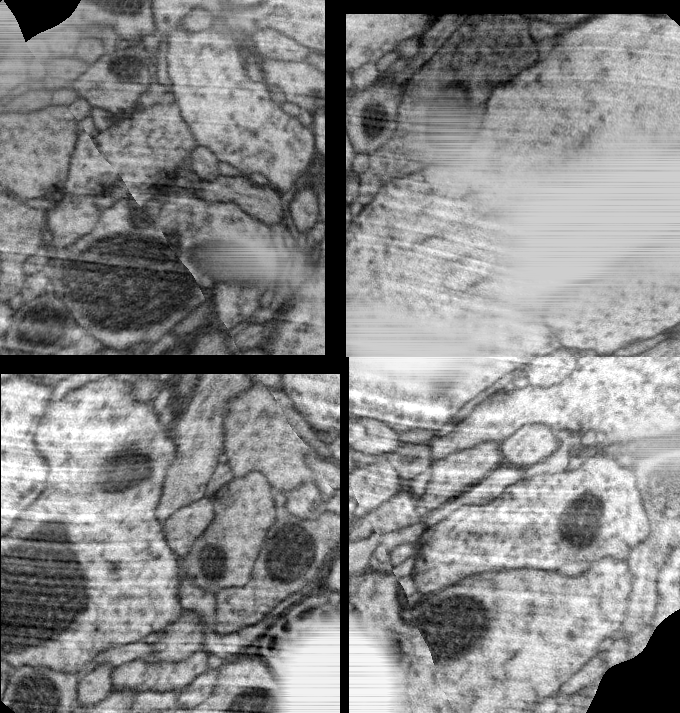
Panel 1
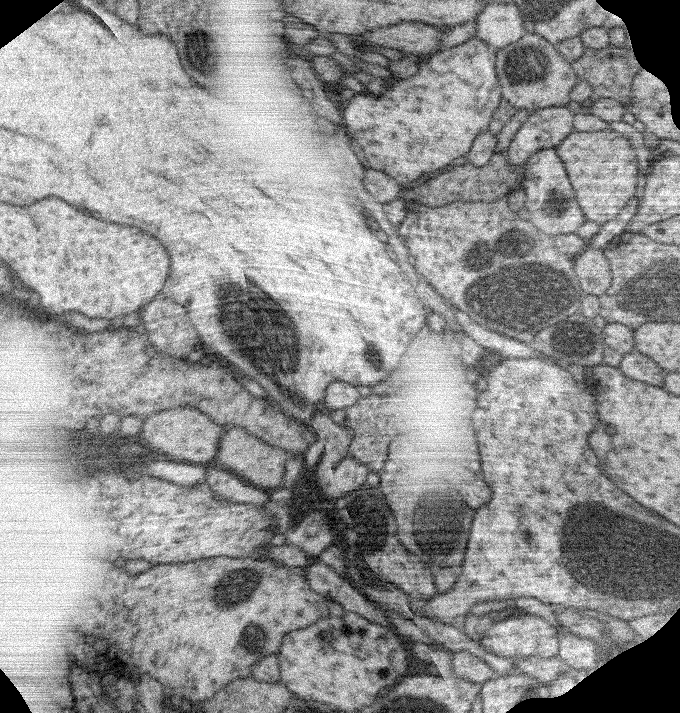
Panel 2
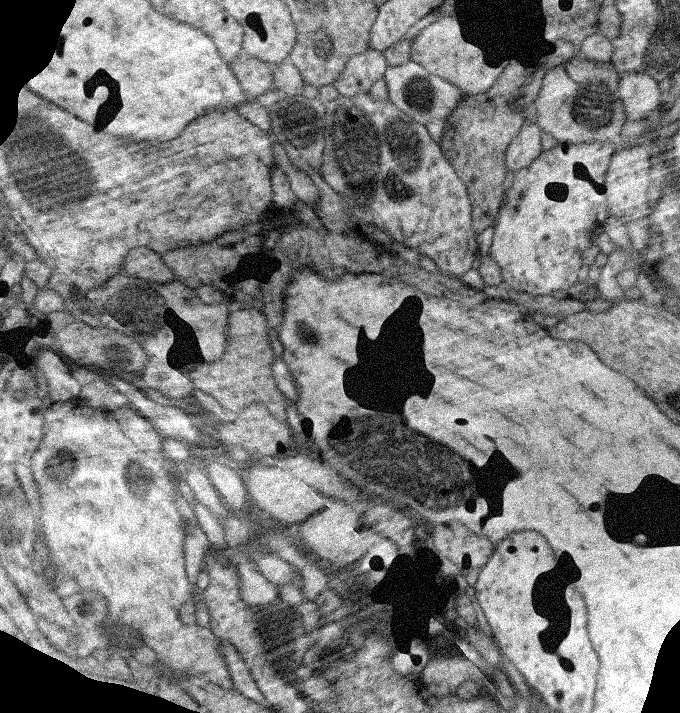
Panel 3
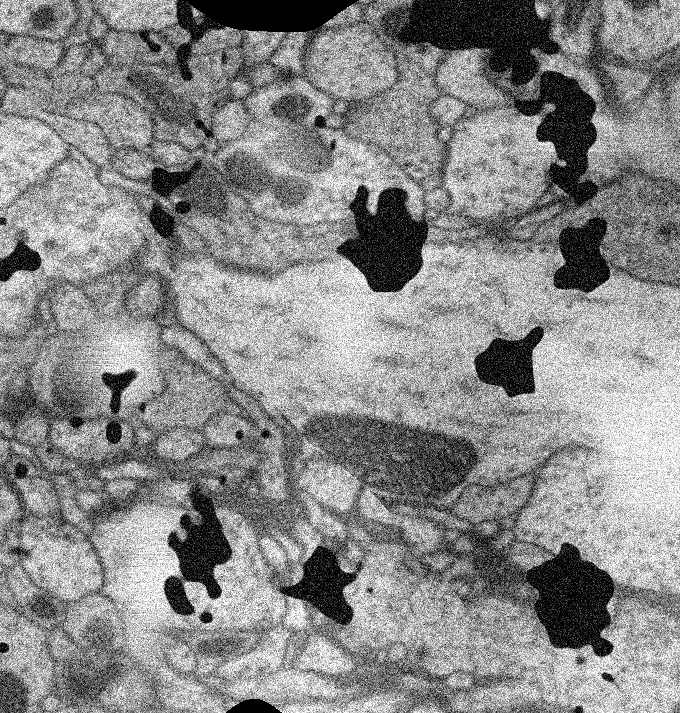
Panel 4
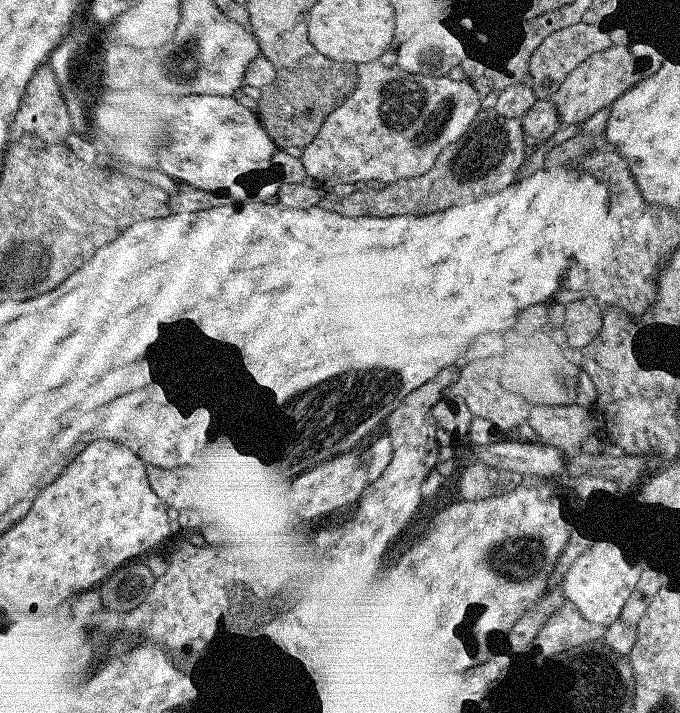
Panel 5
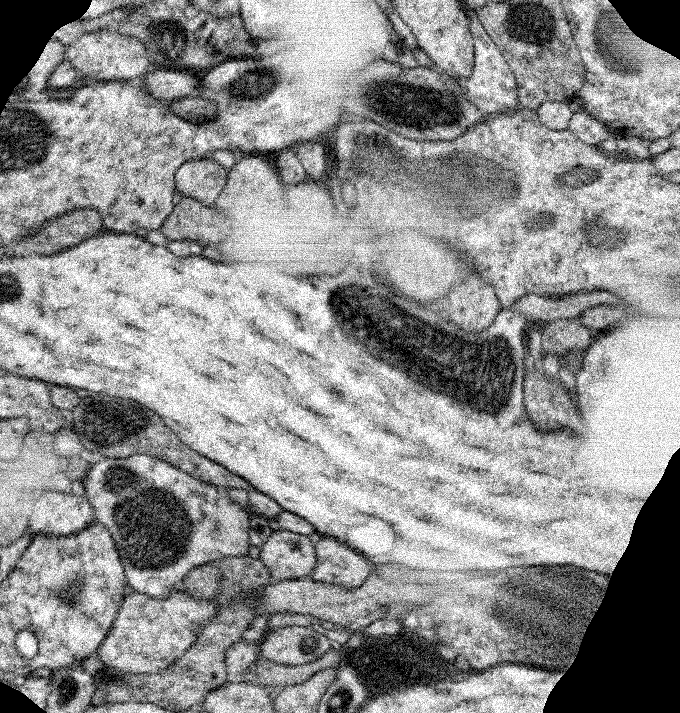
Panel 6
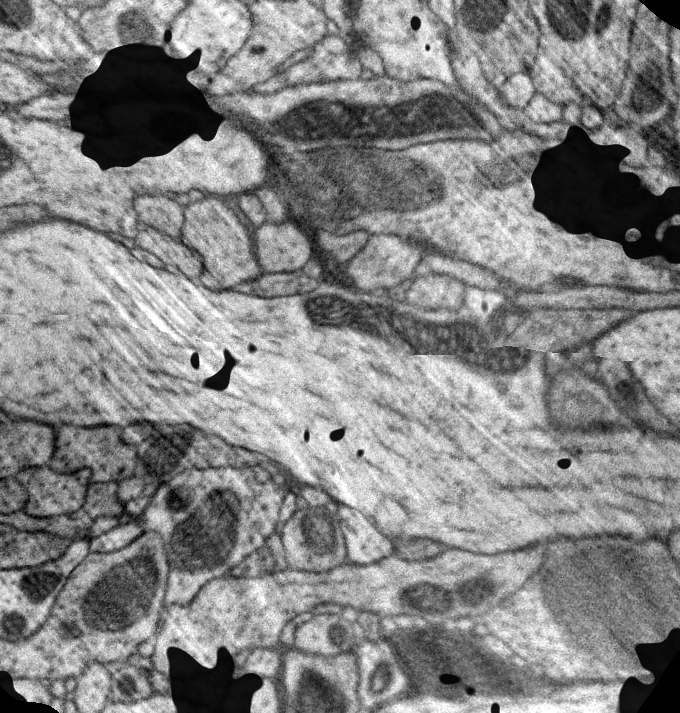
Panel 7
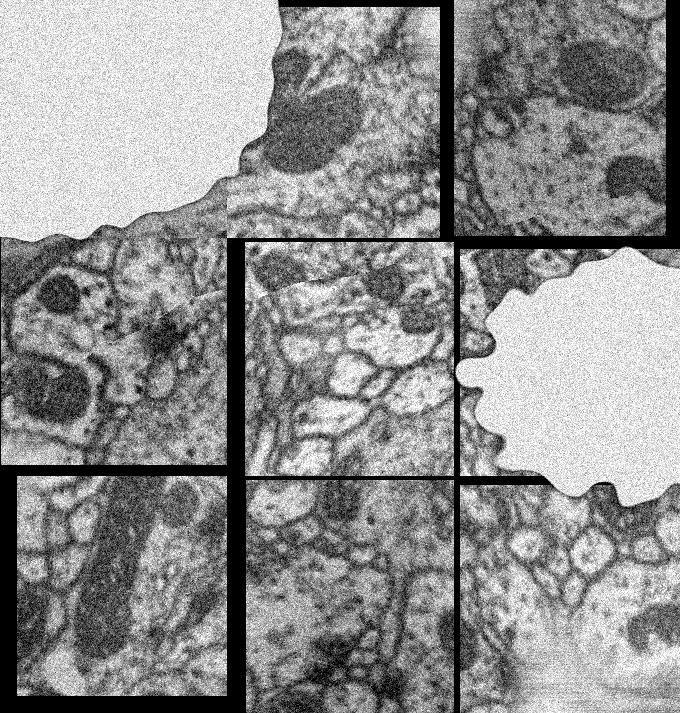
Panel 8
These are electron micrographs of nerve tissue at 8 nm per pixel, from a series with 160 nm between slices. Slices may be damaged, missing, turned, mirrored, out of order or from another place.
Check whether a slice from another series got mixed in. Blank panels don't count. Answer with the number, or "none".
8

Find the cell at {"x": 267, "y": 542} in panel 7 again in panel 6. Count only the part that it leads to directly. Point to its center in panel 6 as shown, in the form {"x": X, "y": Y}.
{"x": 226, "y": 579}

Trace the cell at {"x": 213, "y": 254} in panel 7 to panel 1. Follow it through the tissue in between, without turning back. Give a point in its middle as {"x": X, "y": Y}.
{"x": 265, "y": 436}

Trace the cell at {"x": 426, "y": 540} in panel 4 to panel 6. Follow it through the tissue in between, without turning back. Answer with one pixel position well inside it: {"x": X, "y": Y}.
{"x": 474, "y": 302}

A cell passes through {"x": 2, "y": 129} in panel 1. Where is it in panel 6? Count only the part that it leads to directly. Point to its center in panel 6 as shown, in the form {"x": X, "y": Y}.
{"x": 151, "y": 632}

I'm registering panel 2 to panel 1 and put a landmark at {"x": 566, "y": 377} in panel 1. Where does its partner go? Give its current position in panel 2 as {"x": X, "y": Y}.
{"x": 155, "y": 359}

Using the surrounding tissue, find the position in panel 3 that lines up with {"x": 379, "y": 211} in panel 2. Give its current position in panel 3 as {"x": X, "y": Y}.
{"x": 472, "y": 295}

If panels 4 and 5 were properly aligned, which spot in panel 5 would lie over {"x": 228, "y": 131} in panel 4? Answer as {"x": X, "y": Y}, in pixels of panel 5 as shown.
{"x": 469, "y": 76}

